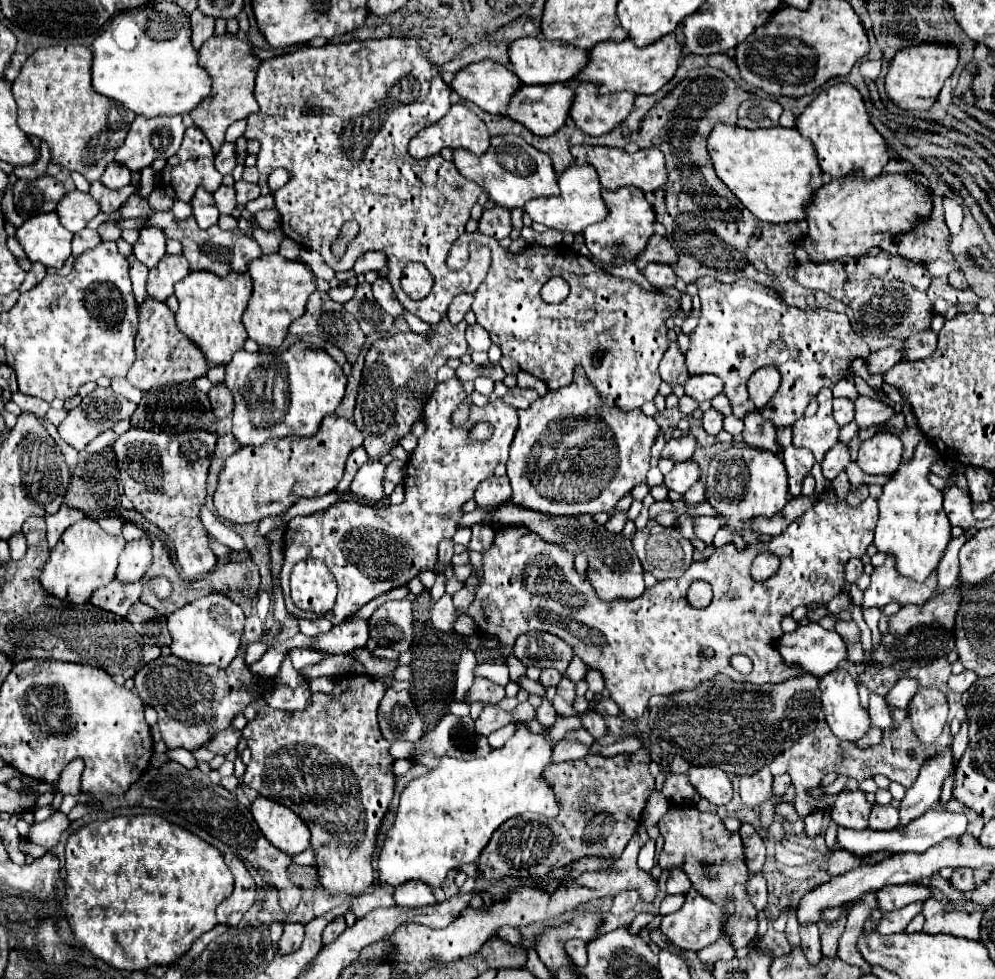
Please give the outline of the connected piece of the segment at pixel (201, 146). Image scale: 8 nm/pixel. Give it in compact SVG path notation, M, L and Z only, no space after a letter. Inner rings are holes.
M195 125L187 127L179 153L177 153L175 157L169 157L167 163L165 163L165 167L163 167L161 173L159 173L159 183L161 183L161 187L163 187L175 201L185 201L185 203L191 201L191 197L195 195L195 191L197 191L199 187L205 187L205 191L215 193L217 187L221 185L221 179L223 179L223 175L221 175L221 173L215 169L215 165L213 165L213 149L211 149L207 137L203 135L203 131L199 131Z

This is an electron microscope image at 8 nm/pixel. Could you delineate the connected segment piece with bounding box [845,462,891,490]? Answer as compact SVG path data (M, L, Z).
M850 462L845 468L848 475L851 489L855 489L862 484L876 484L883 486L891 477L890 474L883 475L869 475L864 473L856 462Z

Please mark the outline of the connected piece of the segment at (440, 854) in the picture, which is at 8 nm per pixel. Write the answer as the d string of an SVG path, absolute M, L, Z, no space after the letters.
M519 725L515 735L505 743L505 747L493 749L487 757L473 759L473 761L443 757L439 767L413 779L401 793L395 823L389 829L387 839L381 847L379 881L395 887L403 881L419 879L419 881L427 881L427 883L439 887L451 869L477 861L481 851L489 843L493 831L507 819L527 813L527 811L545 815L547 819L555 819L559 813L559 801L557 801L551 785L543 777L547 763L551 763L553 747L555 745L547 735L533 733L525 725Z

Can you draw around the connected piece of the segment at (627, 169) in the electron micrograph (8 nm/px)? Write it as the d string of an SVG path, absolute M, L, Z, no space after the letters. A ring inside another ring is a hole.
M575 145L571 147L571 155L577 161L589 163L597 169L599 181L603 189L619 189L625 185L635 185L643 193L655 191L667 183L667 169L665 169L665 157L659 149L639 149L635 153L627 153L625 149L615 149L615 147L591 147L591 145Z

